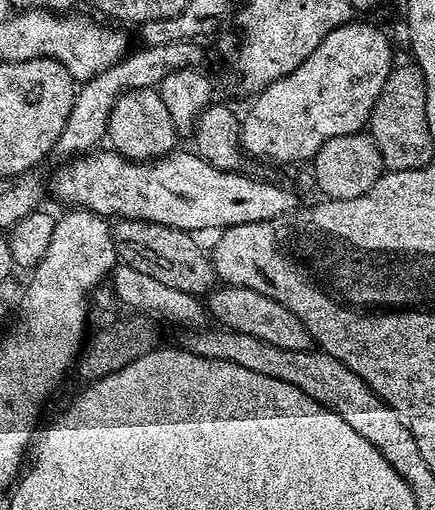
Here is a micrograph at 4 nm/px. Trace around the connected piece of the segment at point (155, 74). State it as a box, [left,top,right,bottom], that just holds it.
[54,39,203,157]

